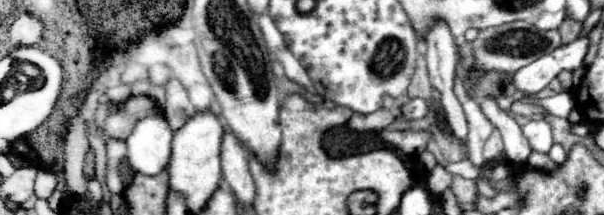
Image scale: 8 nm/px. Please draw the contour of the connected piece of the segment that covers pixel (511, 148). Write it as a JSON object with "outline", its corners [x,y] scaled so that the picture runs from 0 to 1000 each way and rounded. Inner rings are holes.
{"outline":[[[803,447],[796,465],[796,512],[813,558],[813,577],[833,614],[833,670],[843,753],[873,763],[873,726],[879,716],[879,688],[869,633],[863,623],[863,586],[839,521],[829,521],[820,456],[813,447]]]}

